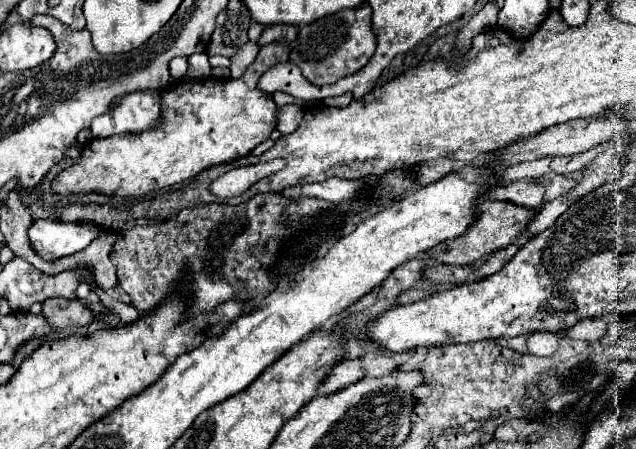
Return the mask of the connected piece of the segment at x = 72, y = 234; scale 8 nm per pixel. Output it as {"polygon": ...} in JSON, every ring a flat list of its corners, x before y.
{"polygon":[[35,220,29,226,29,240,35,254,43,260,57,260,67,254,81,252,99,236,97,224,61,222,61,220]]}

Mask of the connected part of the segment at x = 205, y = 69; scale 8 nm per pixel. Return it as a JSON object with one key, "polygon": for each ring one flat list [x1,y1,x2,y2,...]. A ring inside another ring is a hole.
{"polygon":[[193,54,189,56,189,70,185,74,187,80,207,80,211,74,211,66,207,54]]}

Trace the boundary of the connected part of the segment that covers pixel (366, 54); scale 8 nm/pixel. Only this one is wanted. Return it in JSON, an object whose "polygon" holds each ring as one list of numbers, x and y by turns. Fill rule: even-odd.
{"polygon":[[361,4,353,10,341,10,337,14,325,16,313,24,307,24,299,30,297,40,293,42,289,62,299,66,301,74,317,86,333,84,359,68,363,68,369,58,375,54,377,38,371,30,371,8,369,4]]}

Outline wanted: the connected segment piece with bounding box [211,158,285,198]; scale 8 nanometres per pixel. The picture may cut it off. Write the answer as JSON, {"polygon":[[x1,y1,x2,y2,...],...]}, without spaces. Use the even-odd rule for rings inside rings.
{"polygon":[[277,158,271,162,261,162,261,164,251,164,251,166,241,166,241,168,233,168,227,174,223,174,221,178,217,178,211,184,211,192,221,196,221,198,233,198,243,194,251,184,259,182,261,178,267,178,285,168,285,160]]}

